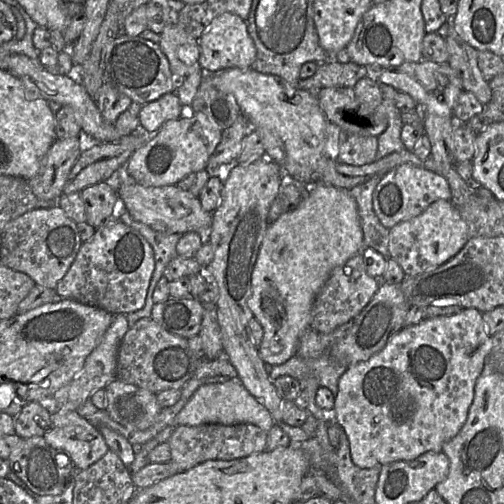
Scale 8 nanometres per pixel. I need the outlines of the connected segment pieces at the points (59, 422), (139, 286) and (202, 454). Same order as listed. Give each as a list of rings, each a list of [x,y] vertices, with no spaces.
[[[58,410],[51,414],[50,428],[43,437],[52,448],[65,453],[73,466],[80,471],[89,468],[109,450],[100,431],[77,411]]]
[[[113,218],[99,226],[89,241],[82,243],[75,260],[55,289],[63,299],[94,306],[113,315],[126,315],[143,308],[154,269],[154,252],[145,237],[118,218]]]
[[[253,424],[178,425],[166,443],[171,453],[170,463],[173,463],[177,473],[180,473],[209,460],[231,461],[263,452],[266,450],[267,435],[267,432]]]

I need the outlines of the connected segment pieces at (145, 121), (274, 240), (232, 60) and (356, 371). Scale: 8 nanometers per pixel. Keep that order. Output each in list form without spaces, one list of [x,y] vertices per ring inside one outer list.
[[[175,92],[166,93],[157,100],[142,105],[138,115],[140,128],[149,133],[156,133],[166,122],[179,119],[184,108],[190,107],[184,107]]]
[[[323,183],[305,186],[308,192],[299,206],[269,224],[251,277],[252,294],[248,299],[248,307],[264,330],[258,352],[263,362],[271,366],[281,365],[296,355],[301,334],[310,328],[315,298],[331,272],[352,256],[363,254],[366,248],[357,202],[350,191]]]
[[[226,12],[214,18],[198,39],[199,63],[204,72],[213,74],[227,68],[251,68],[256,59],[257,49],[249,35],[247,21],[240,16]]]
[[[462,308],[456,314],[428,318],[418,324],[402,328],[388,340],[382,350],[371,356],[367,361],[349,365],[338,382],[338,393],[334,405],[334,422],[341,427],[347,436],[353,463],[359,468],[370,469],[377,465],[384,466],[397,461],[411,461],[429,451],[441,452],[443,446],[460,432],[466,422],[469,408],[474,399],[475,384],[483,371],[490,350],[491,336],[487,332],[482,312],[475,308]]]

